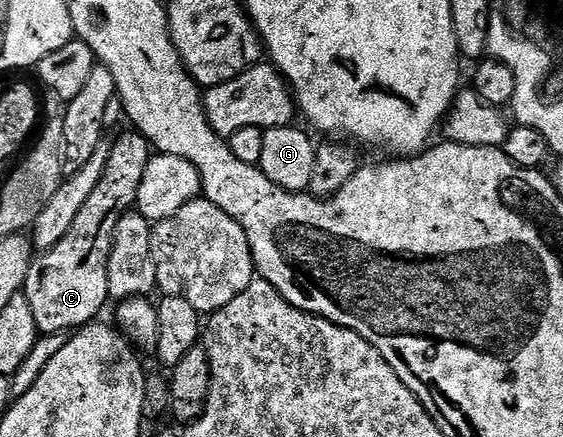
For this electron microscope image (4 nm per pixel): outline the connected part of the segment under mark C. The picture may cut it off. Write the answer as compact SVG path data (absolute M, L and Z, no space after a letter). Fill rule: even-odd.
M128 130L117 141L112 141L107 166L103 170L103 178L99 178L99 186L87 198L83 210L75 218L71 230L59 241L50 252L38 255L29 268L25 279L23 294L27 302L31 302L31 314L35 314L35 326L38 333L47 336L69 334L78 328L84 328L98 319L104 304L110 303L107 286L107 262L111 254L111 242L115 234L115 226L123 214L136 205L139 185L143 182L143 174L147 170L147 162L151 155L149 139L136 130Z

